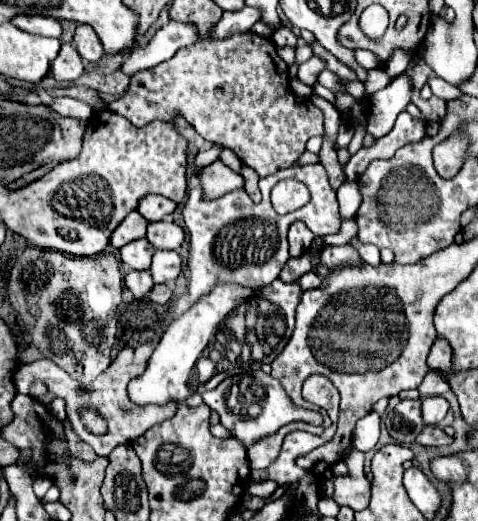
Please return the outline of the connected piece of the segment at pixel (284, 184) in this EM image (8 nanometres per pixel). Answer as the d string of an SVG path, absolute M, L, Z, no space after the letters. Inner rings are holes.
M282 179L272 189L272 205L274 211L280 215L296 211L304 207L308 201L310 201L308 187L296 179Z

